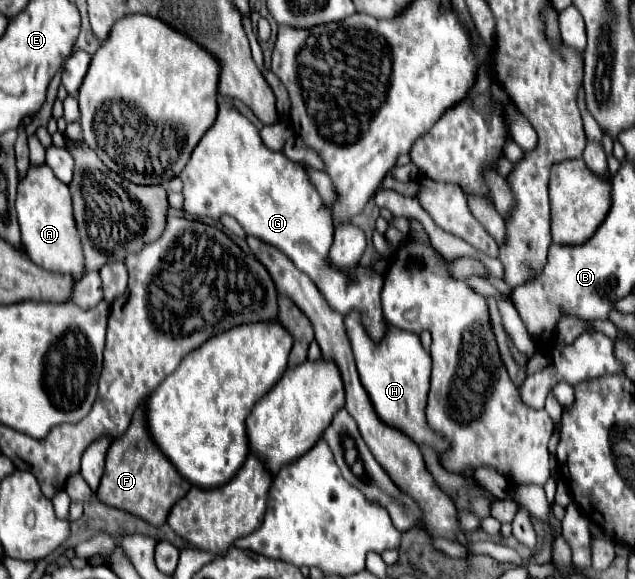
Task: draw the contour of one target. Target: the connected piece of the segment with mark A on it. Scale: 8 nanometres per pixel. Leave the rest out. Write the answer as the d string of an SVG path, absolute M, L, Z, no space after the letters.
M31 167L27 177L19 183L19 199L17 199L17 219L21 227L21 239L27 255L35 265L69 275L73 281L81 281L85 275L85 259L81 249L81 239L75 227L73 217L73 201L69 189L53 175L53 171L43 167Z

